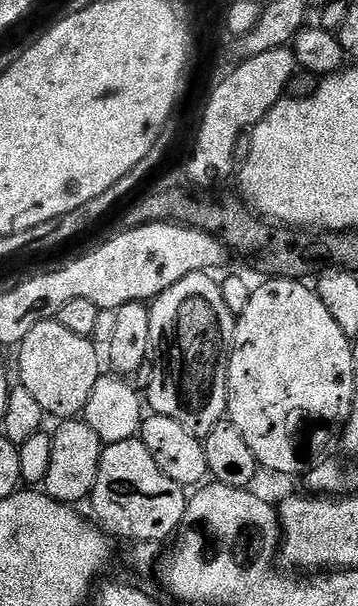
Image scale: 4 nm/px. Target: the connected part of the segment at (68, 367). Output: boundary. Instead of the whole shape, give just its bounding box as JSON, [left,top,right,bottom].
[17,318,100,420]

